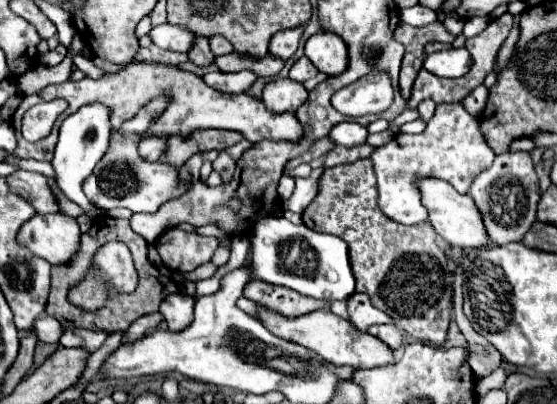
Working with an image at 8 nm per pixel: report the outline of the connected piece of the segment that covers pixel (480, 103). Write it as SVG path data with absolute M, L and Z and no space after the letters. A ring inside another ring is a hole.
M481 85L481 87L477 87L471 95L467 95L467 97L463 99L463 105L465 105L465 109L467 109L469 113L481 115L481 113L485 111L487 97L489 97L489 91L487 91L485 85Z

